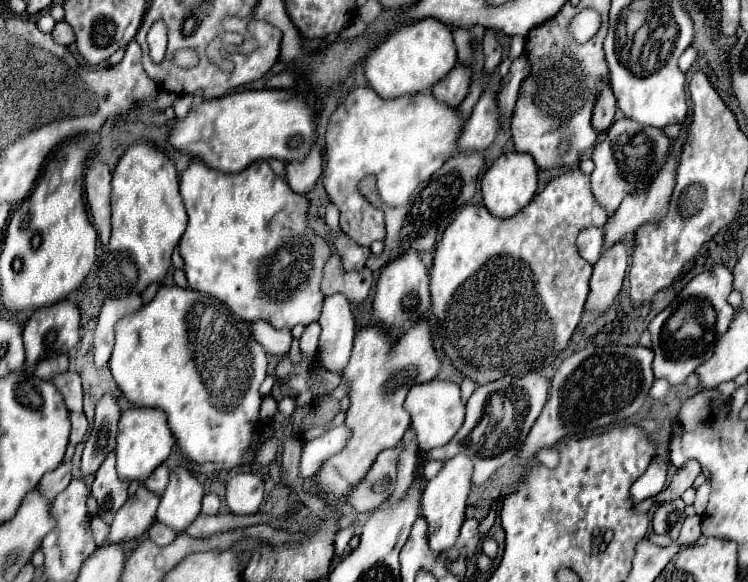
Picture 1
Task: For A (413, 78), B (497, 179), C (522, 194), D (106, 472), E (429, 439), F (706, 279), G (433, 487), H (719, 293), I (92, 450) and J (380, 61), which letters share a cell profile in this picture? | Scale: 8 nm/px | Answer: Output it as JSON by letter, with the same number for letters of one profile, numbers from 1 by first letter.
{"A":1,"B":2,"C":2,"D":3,"E":4,"F":5,"G":6,"H":5,"I":7,"J":1}

